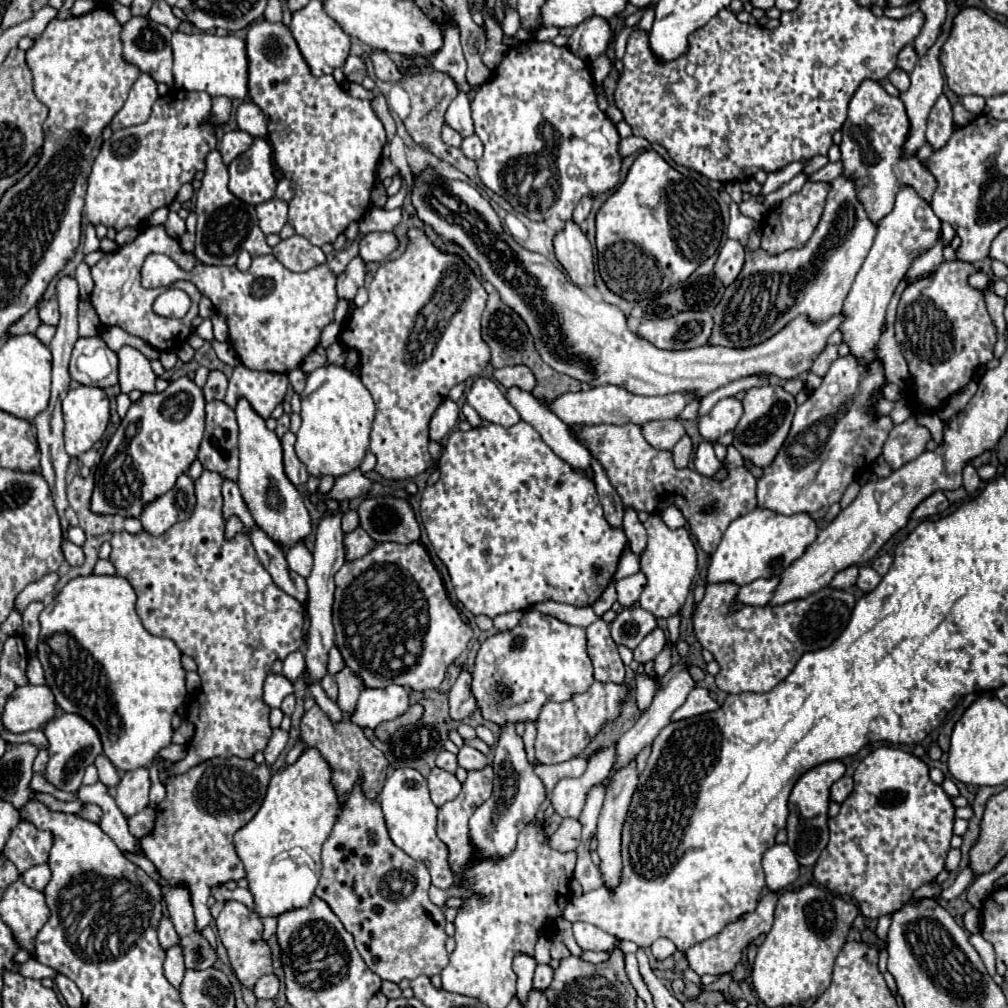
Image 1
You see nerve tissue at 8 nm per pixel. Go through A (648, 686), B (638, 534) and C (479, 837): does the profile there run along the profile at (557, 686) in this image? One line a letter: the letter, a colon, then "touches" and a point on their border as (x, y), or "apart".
A: apart
B: apart
C: touches (507, 723)

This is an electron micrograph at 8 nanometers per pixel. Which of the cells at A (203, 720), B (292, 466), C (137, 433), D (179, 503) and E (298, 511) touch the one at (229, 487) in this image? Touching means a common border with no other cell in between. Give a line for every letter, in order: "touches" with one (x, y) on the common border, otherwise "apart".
A: touches (222, 501)
B: apart
C: apart
D: apart
E: touches (246, 505)

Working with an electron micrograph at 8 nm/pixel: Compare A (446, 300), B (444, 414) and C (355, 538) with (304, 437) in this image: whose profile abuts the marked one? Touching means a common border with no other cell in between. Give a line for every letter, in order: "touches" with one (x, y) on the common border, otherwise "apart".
A: touches (374, 406)
B: apart
C: apart

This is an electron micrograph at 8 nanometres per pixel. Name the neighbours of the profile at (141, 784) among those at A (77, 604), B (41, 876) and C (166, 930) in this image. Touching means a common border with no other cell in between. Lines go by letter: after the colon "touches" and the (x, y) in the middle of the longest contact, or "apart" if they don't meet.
A: touches (135, 768)
B: apart
C: apart

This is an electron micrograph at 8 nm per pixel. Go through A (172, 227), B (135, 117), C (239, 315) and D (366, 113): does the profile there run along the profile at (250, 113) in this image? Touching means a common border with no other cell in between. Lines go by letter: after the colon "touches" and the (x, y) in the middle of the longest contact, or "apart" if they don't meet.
A: apart
B: apart
C: apart
D: touches (263, 113)

